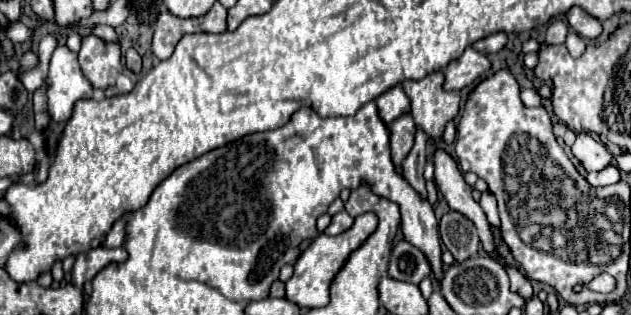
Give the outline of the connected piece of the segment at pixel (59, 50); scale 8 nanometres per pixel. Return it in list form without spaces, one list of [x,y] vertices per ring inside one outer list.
[[[59,44],[51,54],[47,72],[47,112],[55,122],[67,122],[73,104],[83,98],[93,98],[93,86],[83,76],[77,54],[65,44]]]

